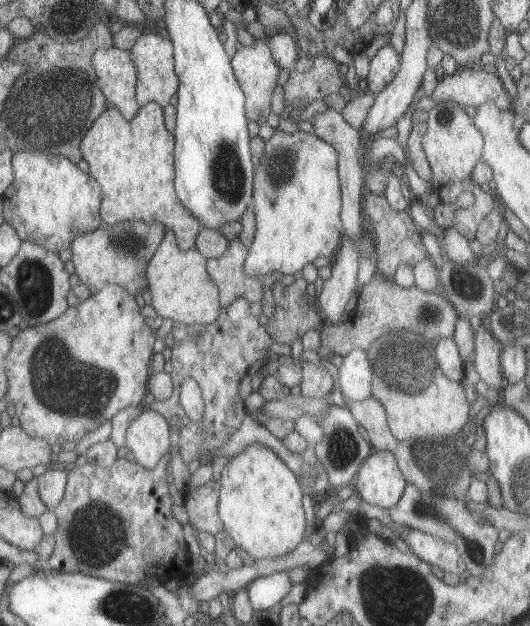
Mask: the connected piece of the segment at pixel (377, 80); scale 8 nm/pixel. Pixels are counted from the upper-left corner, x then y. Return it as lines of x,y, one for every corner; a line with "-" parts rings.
383,46
369,62
369,74
367,74
369,92
375,96
383,92
385,86
391,84
399,68
401,68
401,54
397,54
391,46

